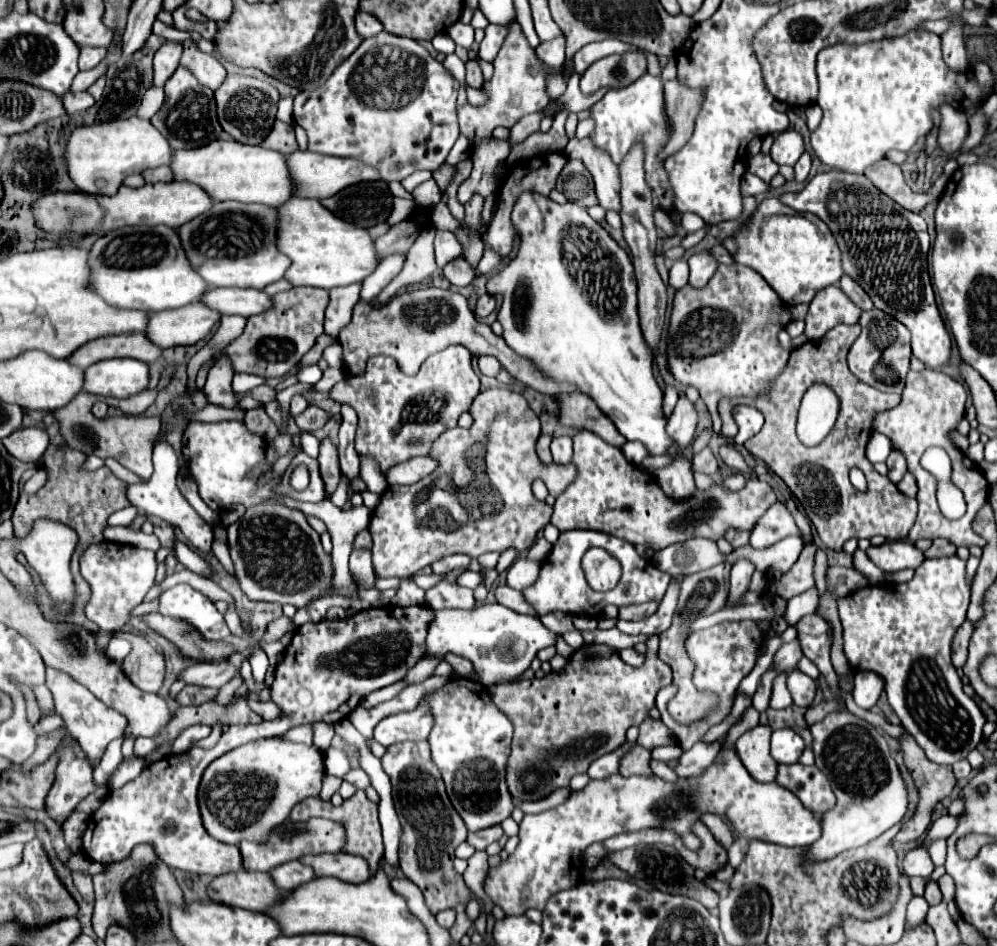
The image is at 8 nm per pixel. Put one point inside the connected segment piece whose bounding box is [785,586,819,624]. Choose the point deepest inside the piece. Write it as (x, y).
(805, 603)

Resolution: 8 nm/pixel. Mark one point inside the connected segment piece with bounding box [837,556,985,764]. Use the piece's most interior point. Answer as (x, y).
(903, 632)

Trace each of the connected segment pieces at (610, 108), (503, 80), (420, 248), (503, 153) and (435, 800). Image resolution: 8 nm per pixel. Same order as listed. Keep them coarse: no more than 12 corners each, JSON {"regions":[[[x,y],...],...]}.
{"regions":[[[645,74],[591,108],[615,164],[645,144],[653,204],[673,210],[657,154],[669,136],[661,78]],[[517,20],[505,24],[489,102],[459,108],[471,148],[553,102],[549,68]],[[435,228],[421,232],[403,272],[377,296],[391,300],[401,286],[423,282],[437,270]],[[491,136],[473,148],[473,172],[457,200],[493,194],[497,162],[509,156],[507,140]],[[425,740],[381,766],[403,828],[401,870],[431,914],[475,894],[453,872],[467,828]]]}

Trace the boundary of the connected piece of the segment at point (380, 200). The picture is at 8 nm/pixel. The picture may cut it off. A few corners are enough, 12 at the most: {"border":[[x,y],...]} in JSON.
{"border":[[383,180],[347,186],[321,204],[367,228],[387,220],[393,196]]}

